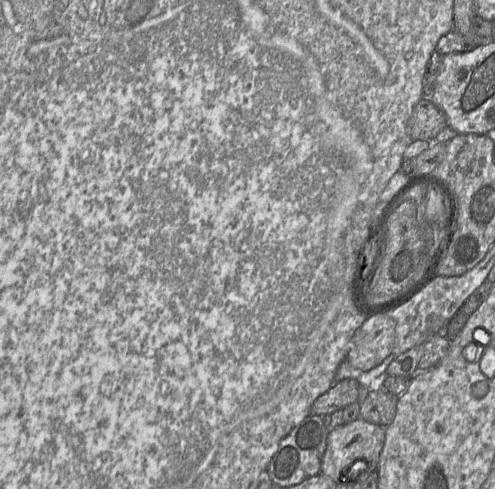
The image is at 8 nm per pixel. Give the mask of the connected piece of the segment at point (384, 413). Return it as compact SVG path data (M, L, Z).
M361 387L360 418L386 428L395 416L397 398L386 390L377 389L369 391L367 388Z

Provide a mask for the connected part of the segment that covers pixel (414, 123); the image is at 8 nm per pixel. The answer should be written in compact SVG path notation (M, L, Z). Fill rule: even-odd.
M422 98L414 106L408 120L408 133L412 140L435 141L437 134L447 125L447 120L441 110L431 101Z

